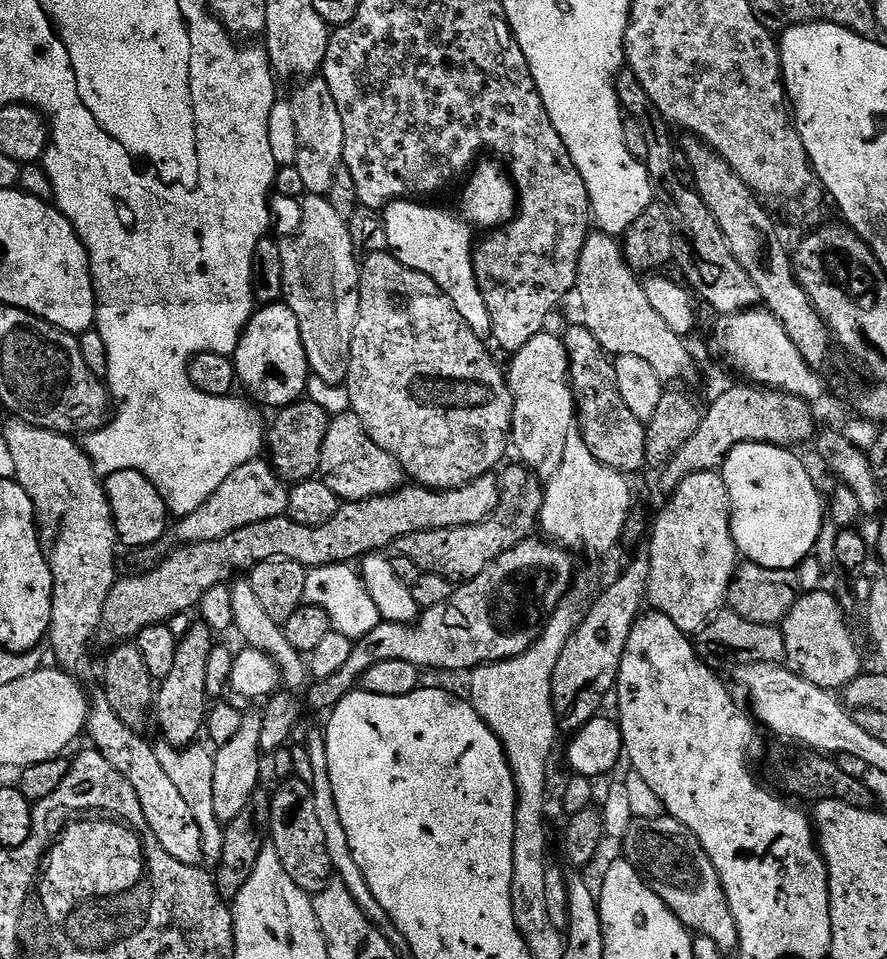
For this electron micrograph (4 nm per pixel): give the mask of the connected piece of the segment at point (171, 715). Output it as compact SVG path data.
M196 622L196 625L189 630L185 636L179 637L174 654L174 667L166 678L159 681L156 688L156 699L154 701L154 722L160 726L163 743L174 746L175 748L189 747L201 739L202 733L206 728L206 721L210 711L210 697L206 690L206 661L210 658L210 650L214 646L214 633L207 624Z

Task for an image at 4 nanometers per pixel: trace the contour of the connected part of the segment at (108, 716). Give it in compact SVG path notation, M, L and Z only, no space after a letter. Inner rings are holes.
M103 694L91 697L86 736L92 739L91 747L100 752L102 758L106 758L106 762L110 762L110 766L114 766L114 770L118 770L118 774L122 774L122 778L126 778L126 782L130 782L130 786L134 786L134 794L138 794L142 814L146 814L146 822L150 822L150 830L154 830L154 838L158 838L158 842L162 842L162 850L166 850L166 854L170 854L170 858L178 858L178 862L182 862L186 866L199 865L204 860L204 847L202 846L202 830L198 830L198 818L194 818L189 804L182 799L182 793L175 788L174 782L167 776L166 770L162 770L153 741L144 740L148 738L130 730L130 726L126 726L126 722L122 722L122 718L118 718L118 714L112 709L111 702Z

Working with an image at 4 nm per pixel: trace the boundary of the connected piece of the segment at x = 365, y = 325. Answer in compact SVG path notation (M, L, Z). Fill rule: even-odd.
M391 251L374 252L363 257L360 264L360 313L358 322L354 326L350 370L346 381L348 400L352 403L349 405L351 411L358 414L366 434L370 434L370 438L374 438L374 442L378 442L382 450L389 452L400 463L409 481L415 482L422 488L443 490L466 486L479 476L495 473L505 463L504 455L507 454L508 448L510 452L512 415L516 409L516 402L512 391L508 388L505 369L496 365L495 358L488 353L487 346L480 341L479 334L471 328L472 326L469 321L462 318L462 314L458 314L454 302L450 302L448 295L431 278L418 270L408 268L401 260L393 256Z

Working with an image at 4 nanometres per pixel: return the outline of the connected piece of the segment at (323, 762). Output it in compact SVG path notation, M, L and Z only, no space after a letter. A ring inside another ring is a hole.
M312 732L306 740L306 747L310 754L310 762L314 766L314 782L312 783L312 793L314 794L314 807L318 813L318 822L322 825L322 831L326 838L326 851L330 853L333 873L339 881L347 886L354 902L364 911L365 916L377 926L384 926L389 923L386 910L378 906L378 898L370 890L362 870L358 870L358 862L354 862L354 854L350 850L350 838L346 838L346 826L342 826L342 818L338 814L338 802L334 802L334 786L330 782L330 770L328 769L328 755L324 745L324 732Z

